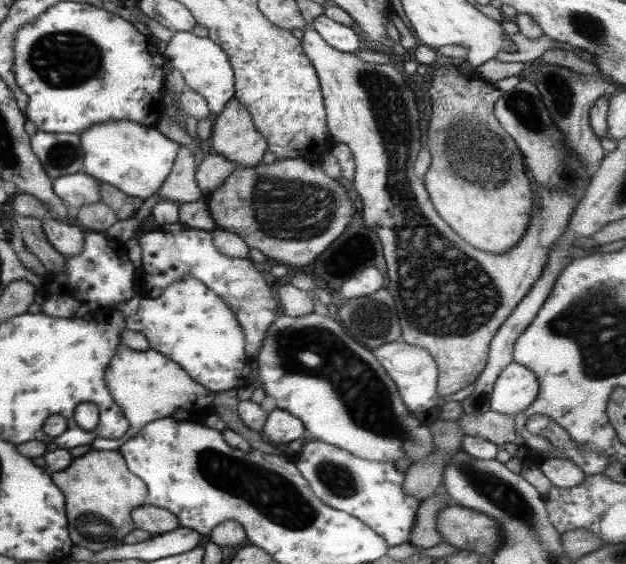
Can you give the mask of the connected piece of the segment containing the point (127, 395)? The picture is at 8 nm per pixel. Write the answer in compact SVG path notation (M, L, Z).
M122 343L116 347L114 355L104 369L104 382L114 404L120 407L124 418L128 420L129 428L118 440L94 440L90 444L90 450L94 451L117 451L118 446L135 436L146 422L168 417L177 408L184 408L190 414L208 412L210 403L216 395L192 380L184 370L180 370L178 364L174 364L172 360L168 360L168 357L162 356L159 352L150 348L135 351Z

